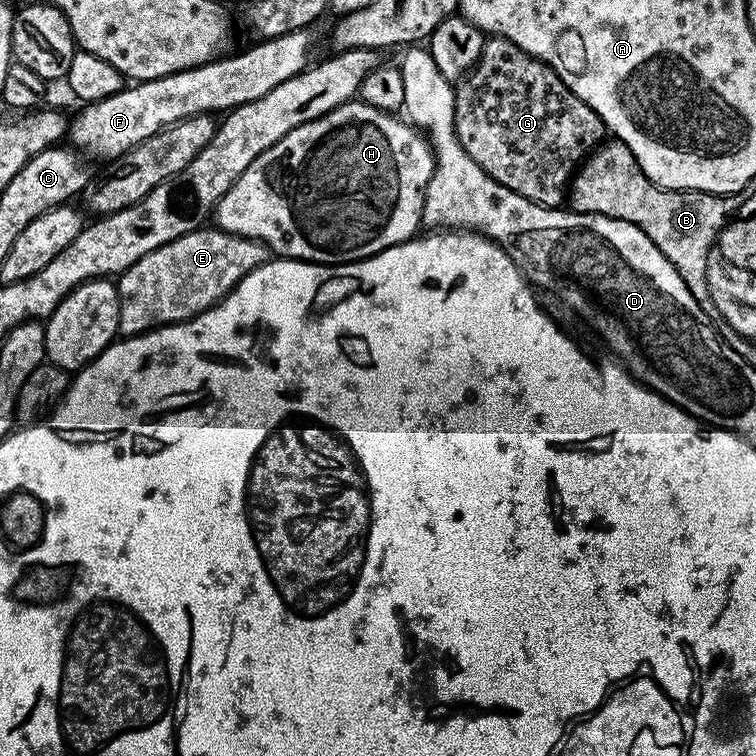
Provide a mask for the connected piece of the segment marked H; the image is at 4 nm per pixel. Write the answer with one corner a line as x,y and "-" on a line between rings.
353,98
347,104
330,110
322,118
311,120
290,130
290,134
286,134
286,138
274,142
274,146
270,146
270,150
258,154
258,158
254,158
254,162
250,162
250,166
246,166
246,170
242,170
242,174
236,179
234,186
230,186
230,190
226,190
223,198
216,203
214,224
215,227
235,236
244,236
248,240
259,240
280,258
306,260
310,264
352,264
356,260
364,260
367,256
378,254
395,244
405,244
421,231
424,215
424,191
432,177
433,163
434,157
427,139
411,123
405,122
399,115
372,108
363,100

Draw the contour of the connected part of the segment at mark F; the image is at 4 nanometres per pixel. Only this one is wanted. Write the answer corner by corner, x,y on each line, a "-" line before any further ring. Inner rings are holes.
301,30
270,36
237,56
225,54
197,68
187,68
157,80
141,80
121,88
110,98
85,103
81,107
84,109
76,117
71,117
67,139
72,139
70,144
73,149
84,154
89,152
97,156
100,162
114,161
179,120
216,112
224,114
246,102
254,102
254,98
270,94
274,86
286,82
286,78
294,78
309,67
308,51
312,48
310,33

